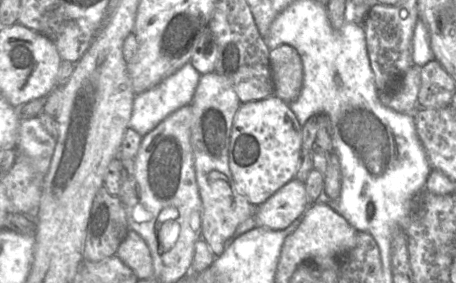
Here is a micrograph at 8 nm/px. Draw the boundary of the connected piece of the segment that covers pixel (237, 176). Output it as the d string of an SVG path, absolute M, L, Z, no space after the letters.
M275 95L242 103L237 110L229 144L229 168L238 190L259 206L290 182L299 169L302 126L289 105Z

